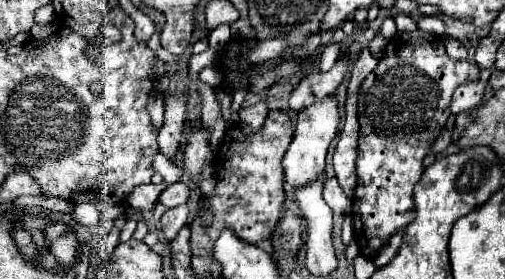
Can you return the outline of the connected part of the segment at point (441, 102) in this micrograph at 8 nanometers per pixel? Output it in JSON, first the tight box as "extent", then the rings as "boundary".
{"extent":[354,30,480,260],"boundary":[[[422,30],[408,34],[404,42],[404,34],[396,34],[388,48],[384,58],[378,62],[378,66],[366,76],[366,80],[360,86],[358,94],[358,112],[360,112],[360,138],[358,138],[358,186],[354,194],[354,236],[360,246],[360,252],[374,260],[378,252],[388,244],[390,236],[406,228],[412,218],[416,216],[416,210],[412,206],[412,190],[422,178],[422,160],[432,148],[436,136],[444,128],[448,116],[450,116],[450,98],[454,90],[470,80],[480,78],[480,68],[470,60],[452,60],[446,54],[444,42],[434,36],[426,34]]]}

